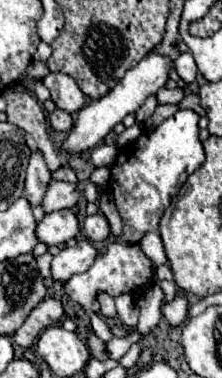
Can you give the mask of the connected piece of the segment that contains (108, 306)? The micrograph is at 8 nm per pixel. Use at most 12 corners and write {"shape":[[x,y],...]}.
{"shape":[[97,297],[103,317],[117,315],[113,297]]}

